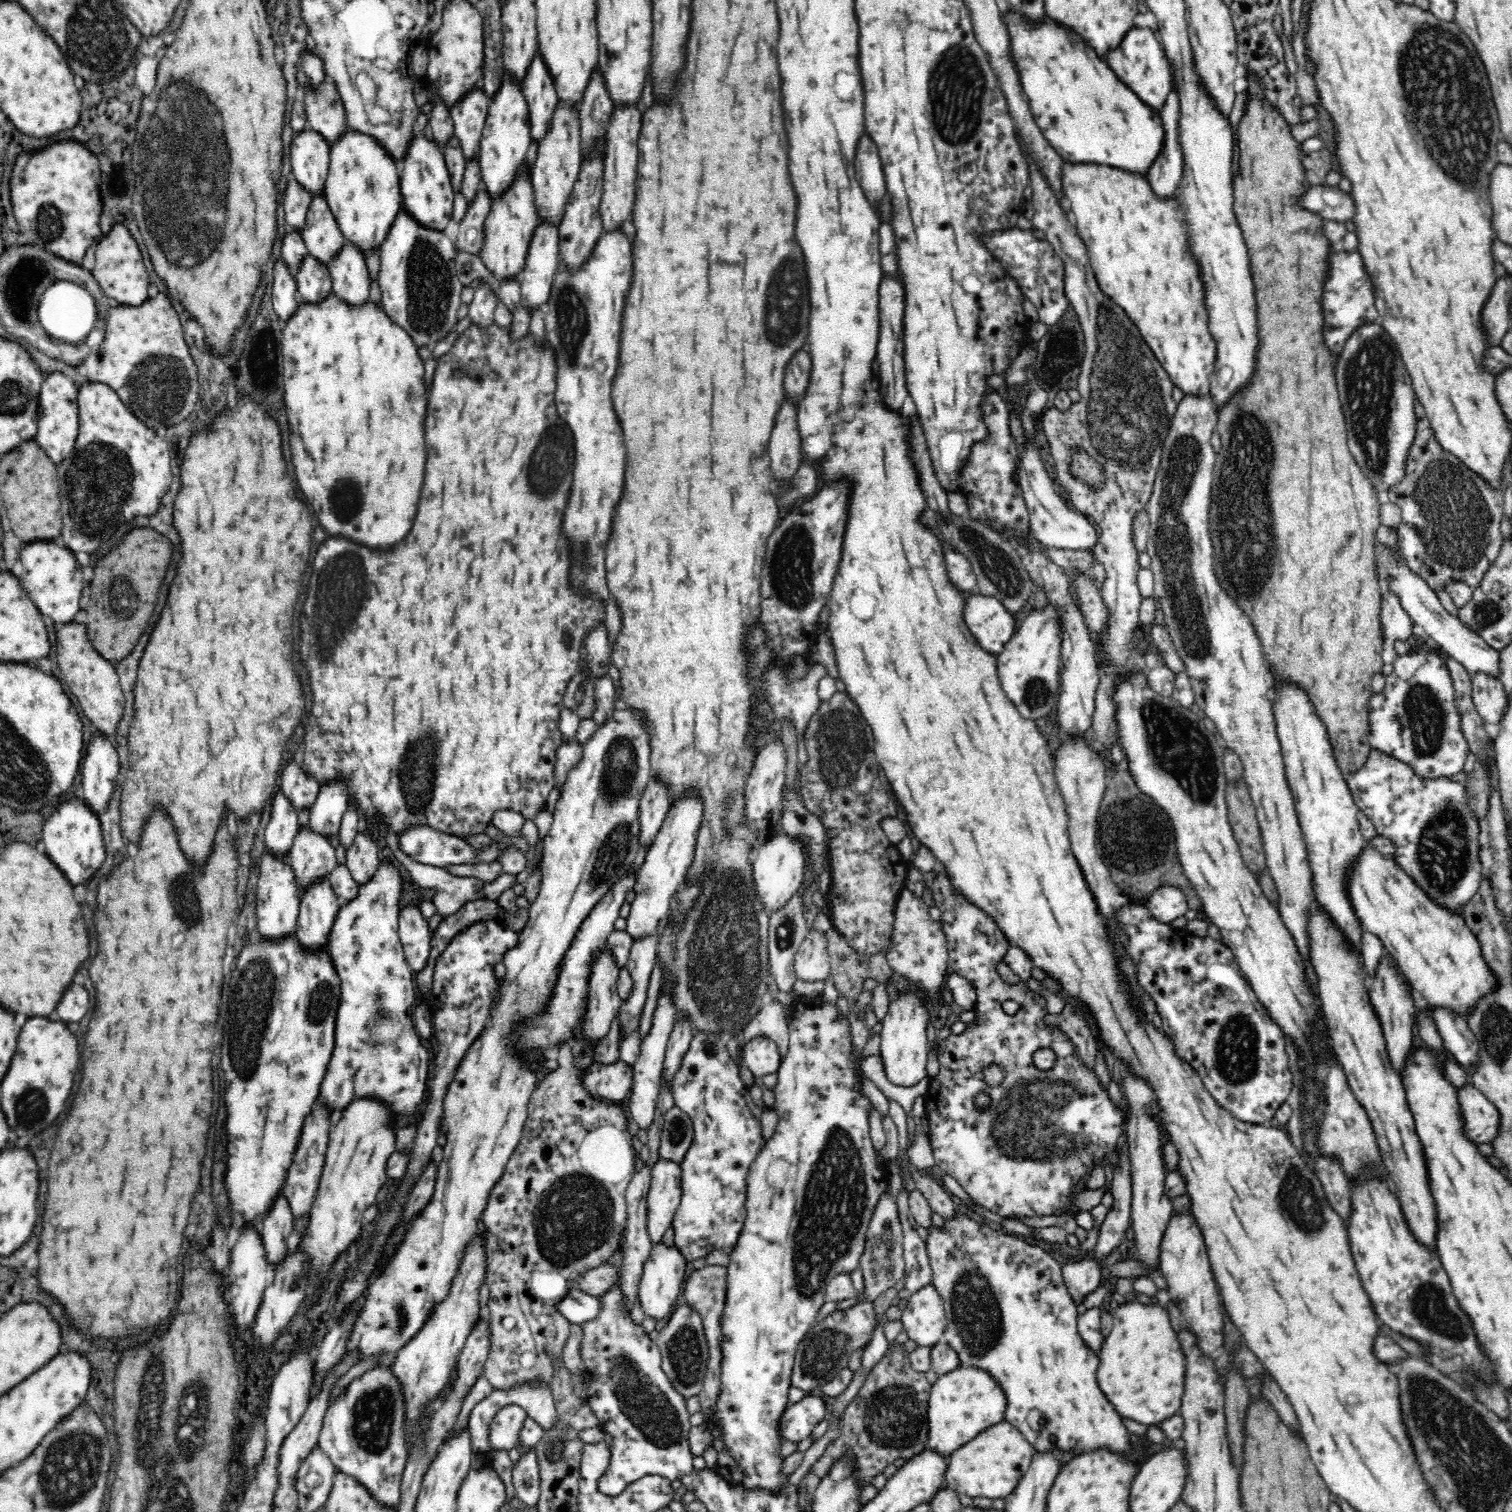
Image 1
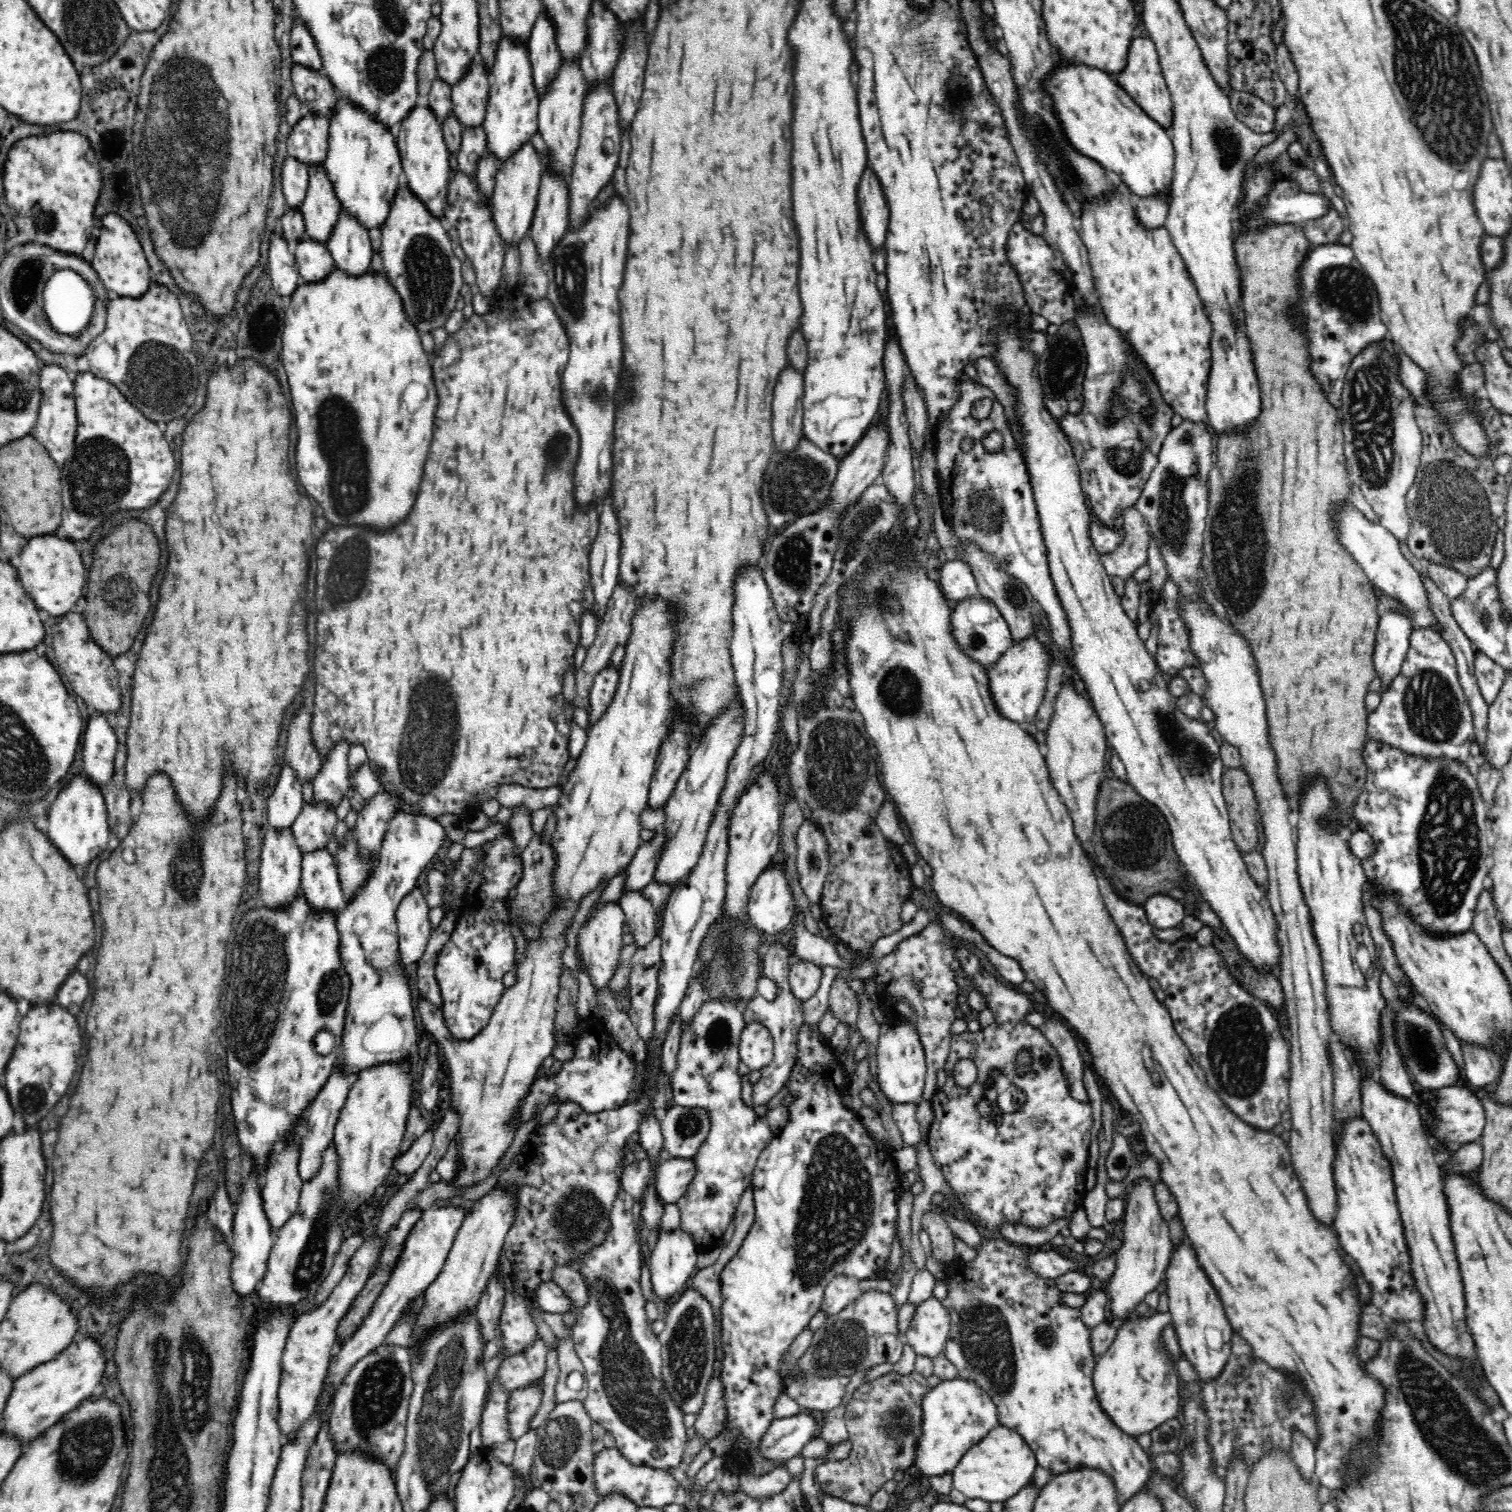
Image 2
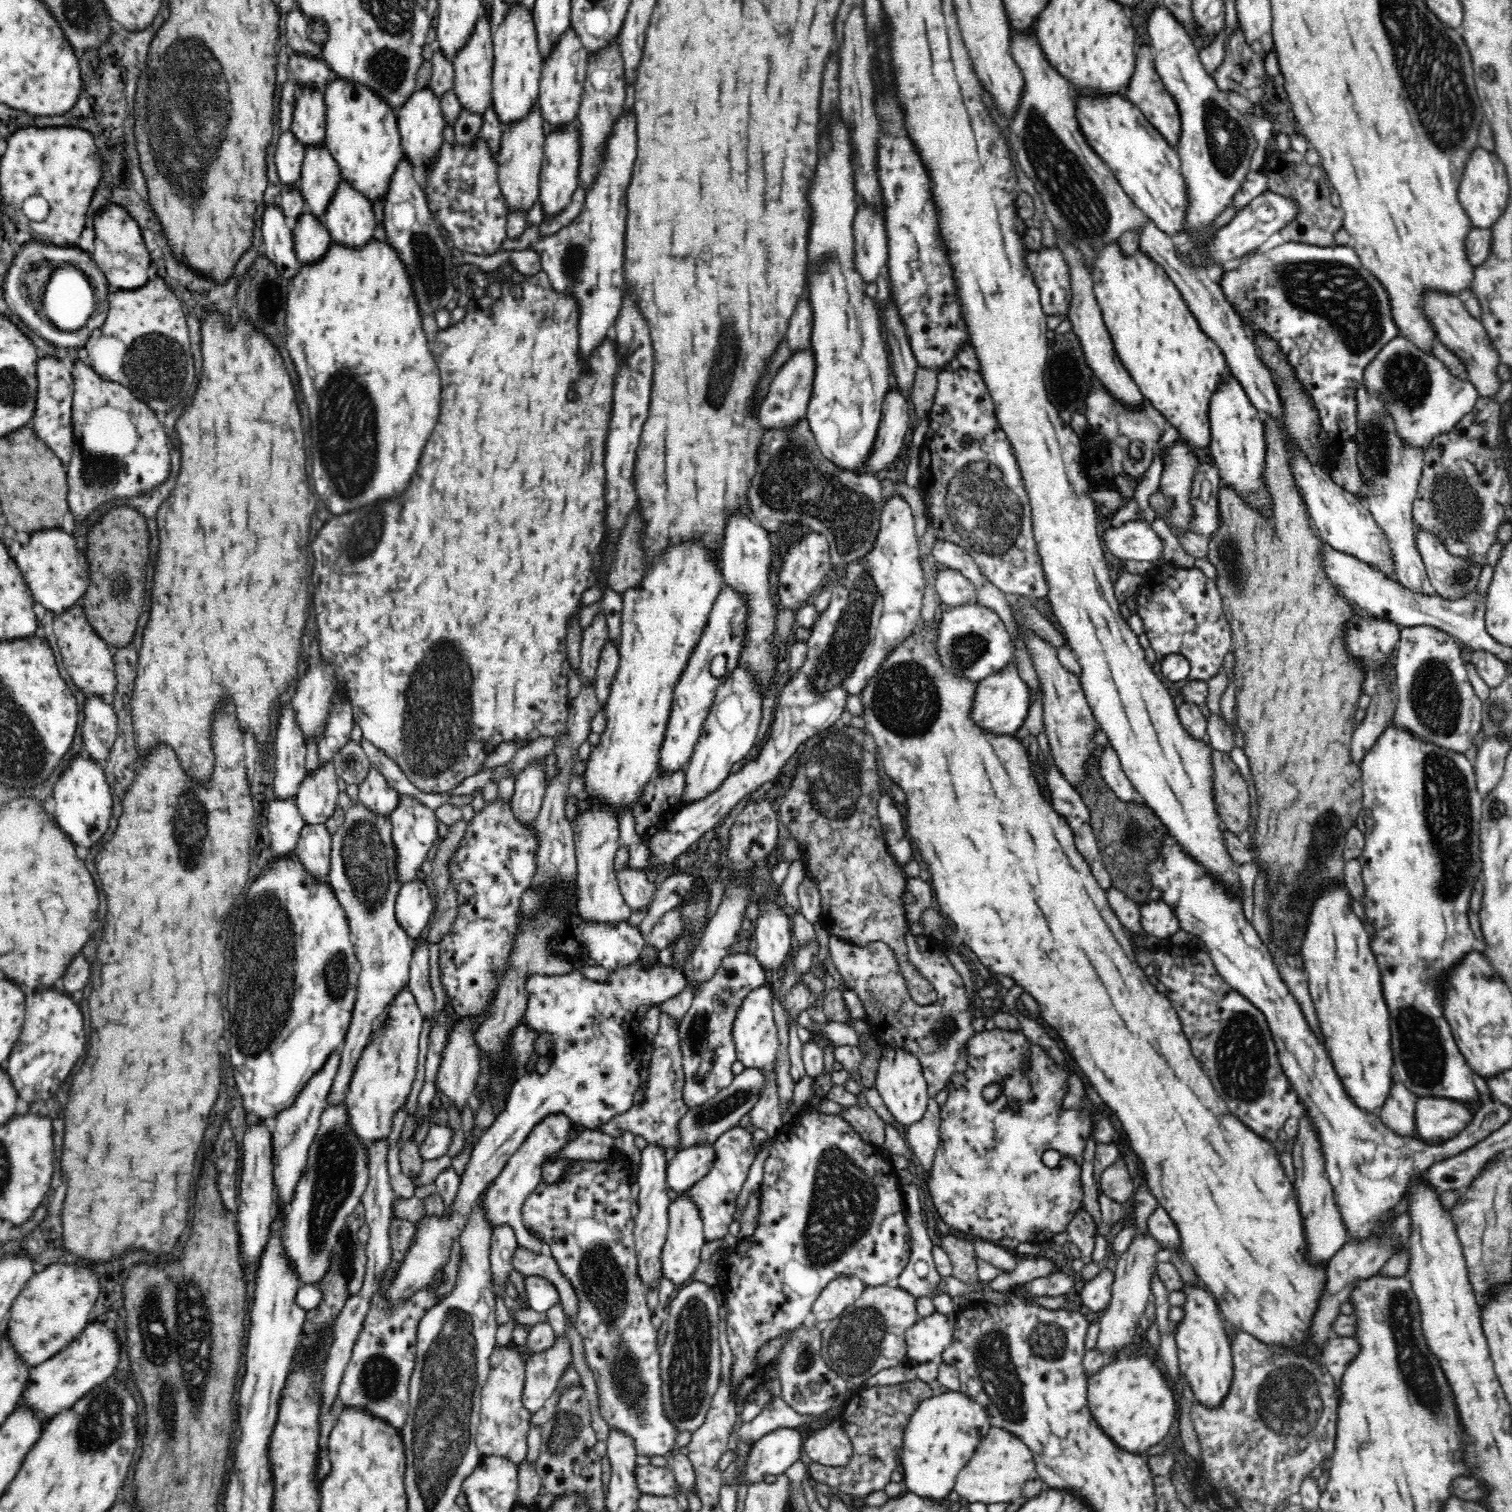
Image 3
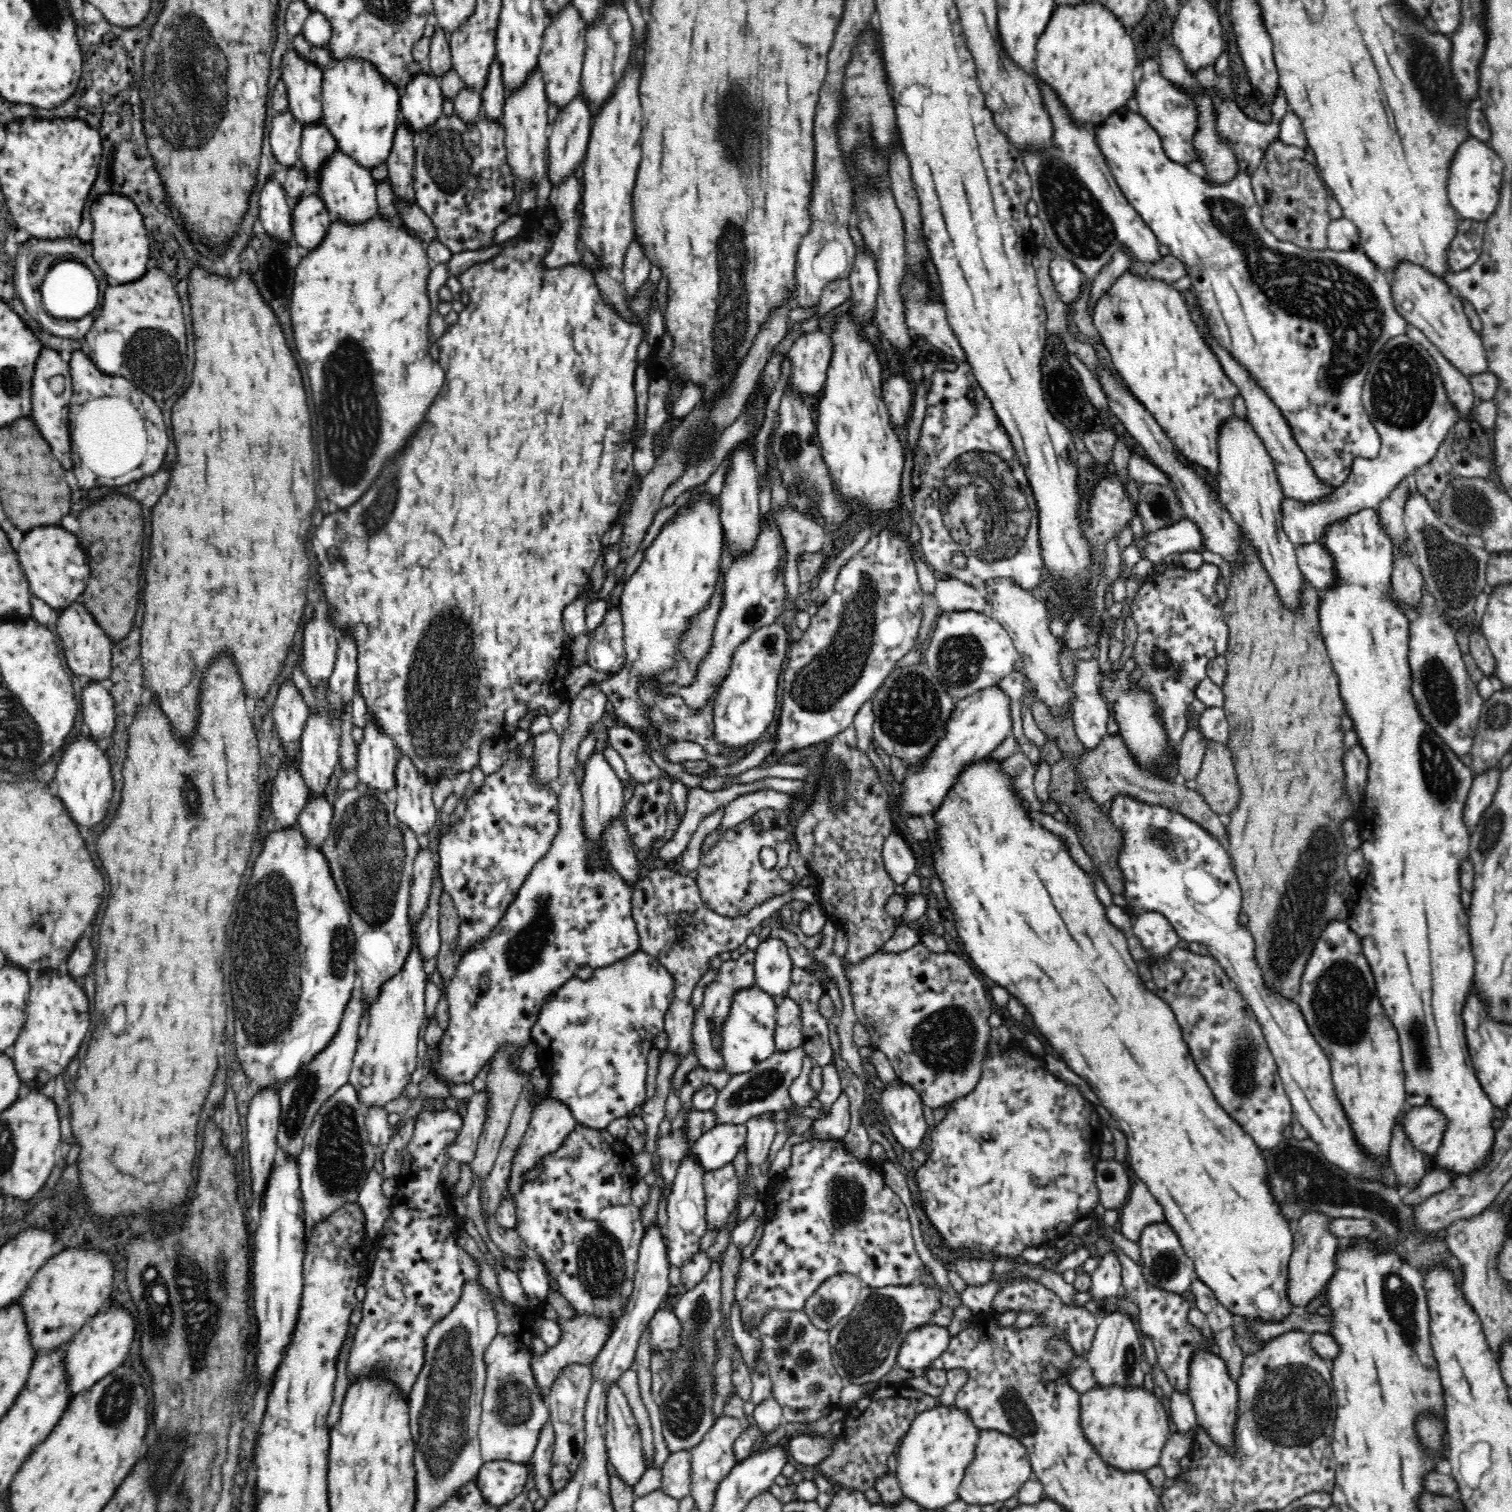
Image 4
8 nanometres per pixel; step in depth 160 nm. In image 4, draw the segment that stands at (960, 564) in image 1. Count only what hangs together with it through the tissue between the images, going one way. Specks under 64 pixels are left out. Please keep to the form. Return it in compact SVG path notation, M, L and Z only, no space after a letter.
M954 577L936 581L935 596L944 613L987 610L987 601L981 591Z

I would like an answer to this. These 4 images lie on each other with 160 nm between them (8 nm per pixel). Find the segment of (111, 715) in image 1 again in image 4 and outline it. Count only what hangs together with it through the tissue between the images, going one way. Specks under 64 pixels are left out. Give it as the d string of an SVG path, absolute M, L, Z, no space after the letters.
M78 600L72 606L60 610L57 634L60 636L60 649L68 663L69 668L82 676L83 680L99 681L110 676L112 668L113 640L105 633L105 630L96 622L94 615Z

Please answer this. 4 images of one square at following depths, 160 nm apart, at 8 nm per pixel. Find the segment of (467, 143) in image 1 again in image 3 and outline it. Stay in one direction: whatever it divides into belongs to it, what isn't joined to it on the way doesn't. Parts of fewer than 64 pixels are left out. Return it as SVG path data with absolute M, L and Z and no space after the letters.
M485 7L485 12L478 17L470 39L458 50L452 58L455 79L453 89L456 91L460 105L473 114L484 115L490 105L493 75L493 27L496 22L492 19L491 11Z

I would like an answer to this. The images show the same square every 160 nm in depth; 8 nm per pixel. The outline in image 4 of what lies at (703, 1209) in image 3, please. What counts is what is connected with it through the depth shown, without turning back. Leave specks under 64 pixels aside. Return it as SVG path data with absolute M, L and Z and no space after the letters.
M730 1164L718 1170L708 1171L703 1179L708 1228L724 1228L738 1198L738 1180L734 1165Z

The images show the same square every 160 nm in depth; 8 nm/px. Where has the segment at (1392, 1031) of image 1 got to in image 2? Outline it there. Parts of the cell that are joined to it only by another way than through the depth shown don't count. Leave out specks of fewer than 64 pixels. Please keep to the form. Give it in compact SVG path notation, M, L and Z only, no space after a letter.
M1388 1003L1382 1018L1382 1038L1381 1047L1379 1048L1380 1061L1380 1085L1392 1095L1402 1097L1404 1099L1414 1099L1418 1095L1418 1089L1406 1071L1400 1051L1394 1043L1394 1035L1392 1035L1392 1016L1394 1016L1394 1005Z

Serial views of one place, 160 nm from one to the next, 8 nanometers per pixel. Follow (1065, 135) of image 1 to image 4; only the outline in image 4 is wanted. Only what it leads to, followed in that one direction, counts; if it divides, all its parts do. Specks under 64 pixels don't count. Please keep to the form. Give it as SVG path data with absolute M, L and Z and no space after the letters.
M1127 107L1116 111L1094 129L1100 150L1126 200L1136 209L1152 233L1156 235L1159 245L1166 245L1170 250L1169 254L1178 258L1184 265L1186 276L1190 278L1188 289L1196 301L1194 305L1198 307L1198 311L1206 323L1206 331L1210 333L1210 338L1226 350L1226 353L1230 353L1234 357L1234 361L1238 361L1246 369L1246 373L1250 373L1250 377L1258 383L1258 386L1262 387L1264 393L1270 397L1270 401L1278 407L1286 419L1286 423L1290 425L1294 441L1305 453L1306 459L1313 467L1320 483L1334 489L1344 486L1346 480L1350 478L1350 472L1356 458L1374 459L1379 454L1381 440L1374 425L1370 422L1370 417L1368 417L1361 399L1363 384L1374 356L1382 350L1390 338L1404 334L1404 330L1406 330L1407 322L1402 319L1392 302L1392 291L1390 291L1387 271L1374 264L1361 249L1348 250L1348 252L1334 252L1328 249L1303 250L1291 242L1278 240L1263 225L1260 207L1252 190L1250 175L1238 173L1232 180L1218 183L1208 182L1199 175L1190 173L1186 165L1174 162L1165 155L1160 135L1150 126L1150 123L1146 122L1146 119L1141 115L1132 114Z

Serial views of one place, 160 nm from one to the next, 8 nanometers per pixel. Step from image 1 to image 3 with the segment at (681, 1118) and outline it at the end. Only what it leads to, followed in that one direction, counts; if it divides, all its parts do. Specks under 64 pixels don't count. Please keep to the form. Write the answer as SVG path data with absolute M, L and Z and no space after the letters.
M744 1069L741 1074L735 1076L732 1082L716 1094L710 1097L702 1106L689 1107L689 1111L679 1122L679 1131L681 1134L681 1148L688 1148L698 1144L712 1144L716 1139L727 1130L738 1125L744 1115L755 1107L758 1099L763 1093L764 1085L768 1083L764 1070L762 1069Z

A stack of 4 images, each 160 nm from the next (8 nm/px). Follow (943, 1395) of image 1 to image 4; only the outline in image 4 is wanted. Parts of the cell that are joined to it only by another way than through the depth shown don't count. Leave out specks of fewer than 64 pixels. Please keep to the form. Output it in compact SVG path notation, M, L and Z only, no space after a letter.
M937 1405L918 1414L896 1451L898 1464L895 1477L903 1496L928 1510L944 1509L958 1500L958 1486L966 1467L974 1460L979 1433L968 1414L957 1410L954 1405Z

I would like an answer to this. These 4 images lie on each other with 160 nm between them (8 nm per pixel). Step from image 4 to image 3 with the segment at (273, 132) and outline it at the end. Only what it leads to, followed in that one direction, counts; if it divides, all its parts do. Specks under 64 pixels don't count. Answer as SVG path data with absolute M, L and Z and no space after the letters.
M291 129L282 130L276 144L275 167L284 185L298 184L304 160L304 148Z

